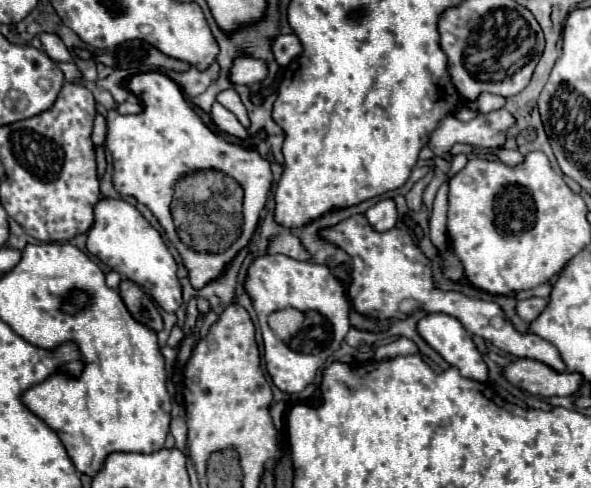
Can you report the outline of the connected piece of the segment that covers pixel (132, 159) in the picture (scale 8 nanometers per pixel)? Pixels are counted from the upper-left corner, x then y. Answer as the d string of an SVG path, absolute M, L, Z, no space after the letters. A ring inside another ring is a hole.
M146 72L130 78L128 88L142 100L142 114L136 116L122 116L116 110L110 110L108 120L108 138L106 148L112 154L114 160L114 174L112 184L118 194L132 196L138 202L142 202L156 218L156 222L162 226L166 238L170 244L178 250L180 260L188 272L188 280L194 290L204 288L206 284L218 280L226 266L236 258L236 254L250 243L250 238L258 226L260 212L268 200L270 188L272 188L272 172L270 164L262 160L262 156L256 150L248 150L236 144L228 144L214 132L206 132L206 126L202 124L200 116L196 116L194 108L182 98L182 90L164 74L160 72ZM196 170L222 170L236 178L240 186L244 188L244 226L242 236L234 246L230 246L222 254L198 254L184 246L180 238L176 236L174 222L170 216L170 202L174 194L174 182L188 172Z

